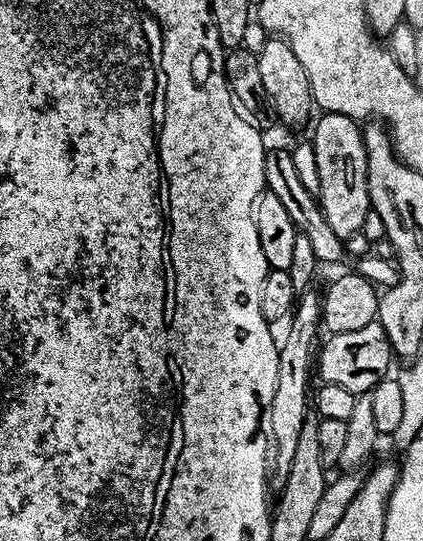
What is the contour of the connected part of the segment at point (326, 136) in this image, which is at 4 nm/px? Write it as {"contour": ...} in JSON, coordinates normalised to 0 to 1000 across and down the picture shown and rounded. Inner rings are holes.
{"contour":[[[764,209],[757,218],[742,226],[745,248],[730,253],[740,287],[749,287],[749,331],[759,331],[749,370],[787,434],[818,442],[861,429],[868,394],[872,401],[879,392],[858,238],[825,213]]]}

